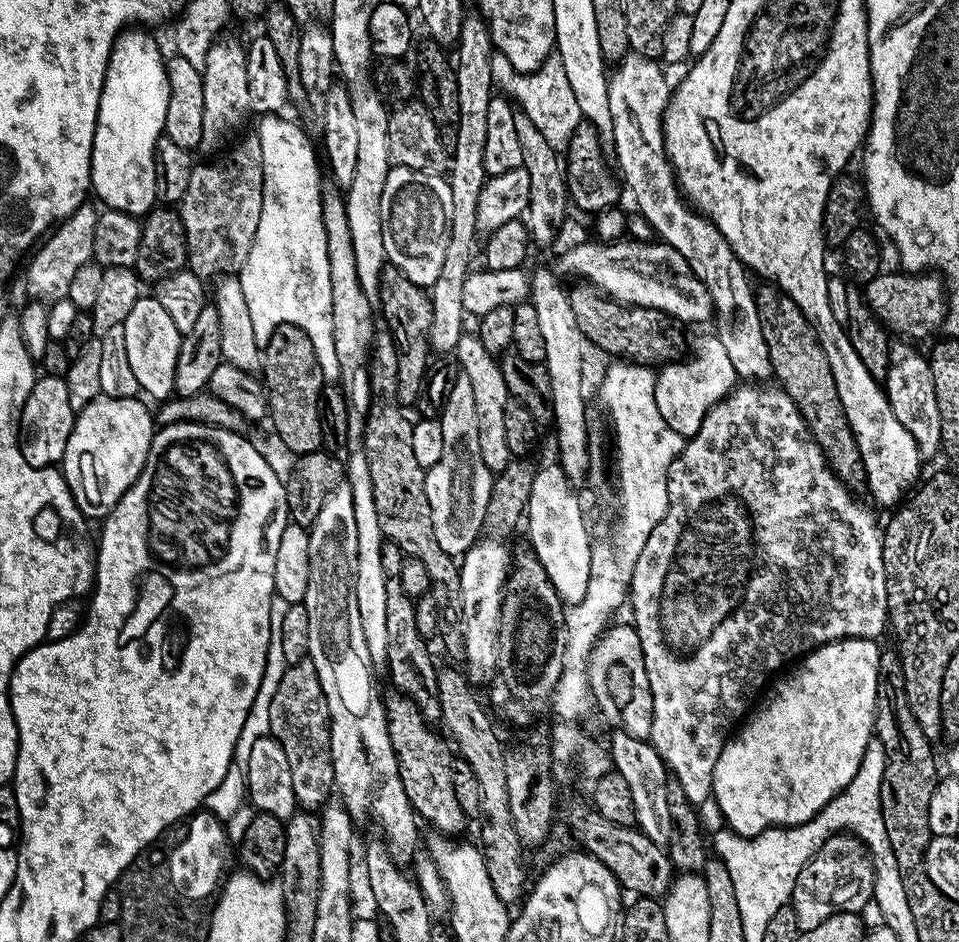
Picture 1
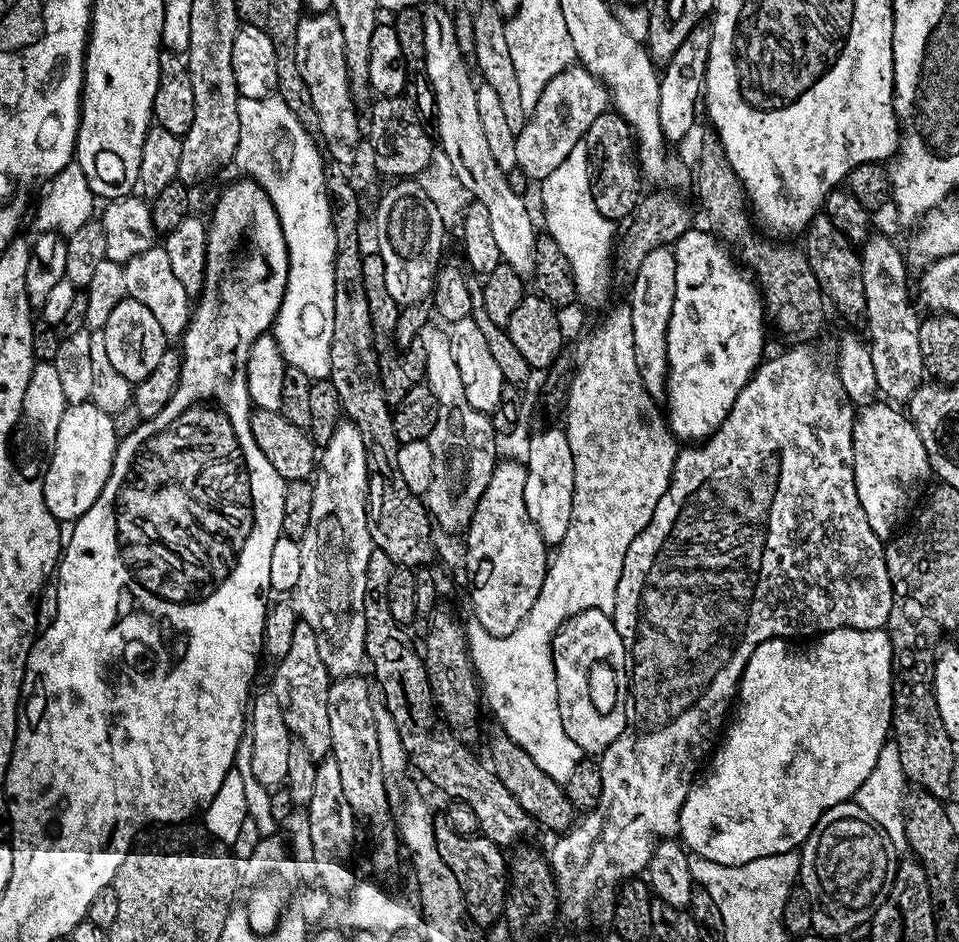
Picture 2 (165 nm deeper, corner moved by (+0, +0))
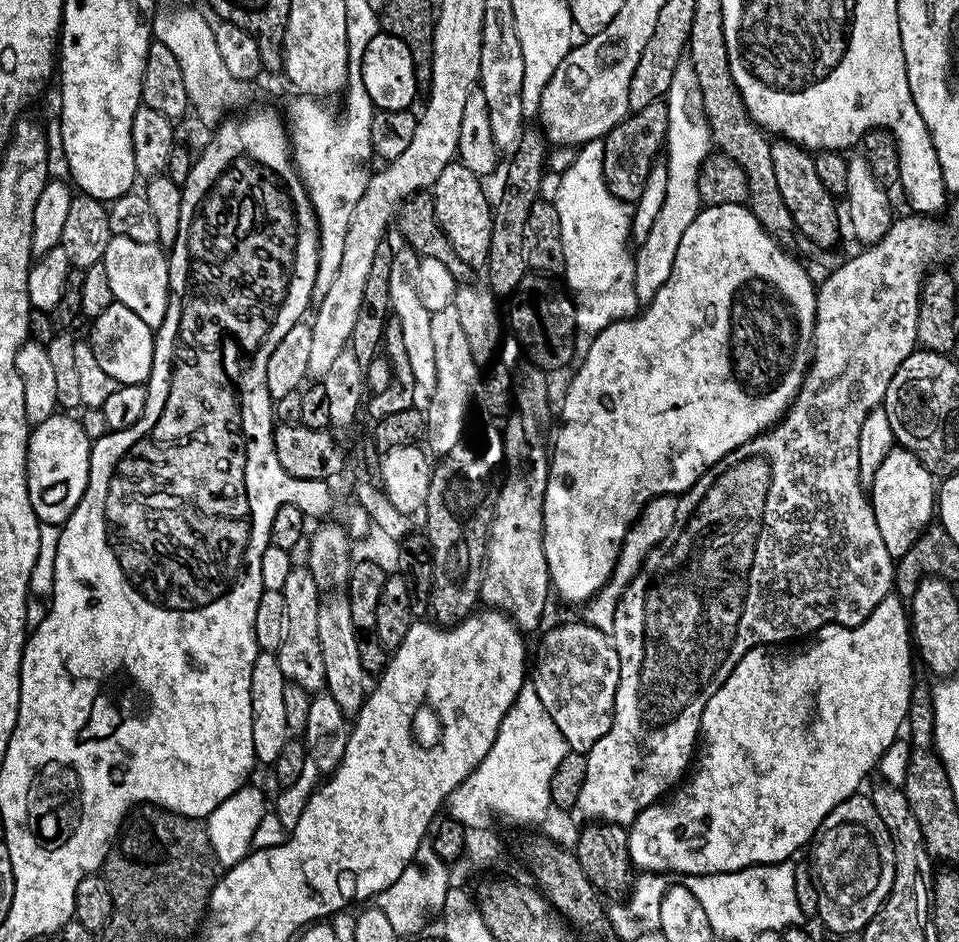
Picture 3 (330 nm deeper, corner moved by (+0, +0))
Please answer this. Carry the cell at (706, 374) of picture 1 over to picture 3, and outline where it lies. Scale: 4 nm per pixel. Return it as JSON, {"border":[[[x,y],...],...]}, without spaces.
{"border":[[[690,59],[678,62],[678,70],[674,70],[674,78],[670,78],[670,86],[666,97],[668,105],[668,134],[666,137],[666,161],[669,170],[669,181],[666,187],[666,198],[662,208],[654,219],[650,234],[635,249],[634,290],[636,299],[646,305],[662,290],[666,278],[670,278],[670,270],[674,266],[674,254],[678,254],[678,242],[682,242],[682,234],[686,234],[686,226],[694,222],[700,213],[700,168],[706,158],[712,155],[712,131],[704,113],[702,90],[698,86],[698,74],[694,74],[694,66]]]}

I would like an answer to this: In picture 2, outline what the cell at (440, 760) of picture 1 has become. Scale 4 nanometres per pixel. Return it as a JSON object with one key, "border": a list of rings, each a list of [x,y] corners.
{"border":[[[444,818],[435,821],[434,838],[438,854],[442,854],[442,862],[446,862],[454,878],[458,878],[458,886],[472,923],[477,926],[495,924],[504,915],[504,898],[508,894],[508,866],[505,853],[504,856],[500,853],[503,852],[501,845],[479,834],[464,836],[454,831]]]}

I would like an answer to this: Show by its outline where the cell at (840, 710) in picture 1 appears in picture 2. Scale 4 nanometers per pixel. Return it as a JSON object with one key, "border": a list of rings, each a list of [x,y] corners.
{"border":[[[839,628],[819,633],[808,643],[793,642],[788,638],[762,642],[762,646],[758,646],[758,650],[754,650],[754,654],[750,654],[746,670],[740,679],[740,686],[734,701],[734,715],[731,720],[732,725],[729,728],[727,725],[718,747],[711,753],[710,763],[707,765],[708,773],[704,776],[704,784],[693,783],[692,789],[688,792],[686,802],[680,811],[680,831],[678,833],[683,847],[691,855],[701,856],[710,862],[718,862],[727,868],[754,862],[754,858],[766,858],[774,854],[797,851],[814,830],[818,818],[822,818],[822,814],[826,810],[851,801],[855,797],[856,791],[862,786],[862,782],[866,782],[870,770],[874,770],[874,766],[878,762],[878,754],[882,750],[882,746],[890,739],[892,726],[892,643],[887,631],[884,628],[875,628],[874,630]]]}

